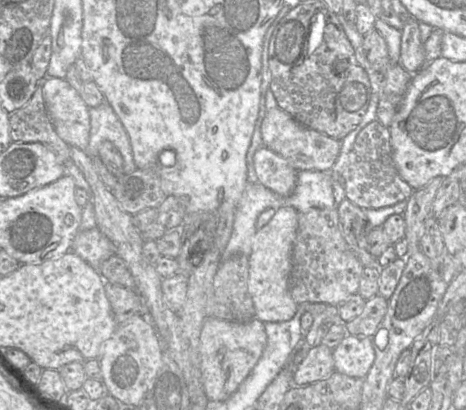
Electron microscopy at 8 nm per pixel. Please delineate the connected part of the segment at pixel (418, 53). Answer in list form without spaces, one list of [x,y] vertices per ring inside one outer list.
[[[411,19],[402,30],[399,64],[410,74],[415,74],[425,63],[419,24],[416,19]]]

